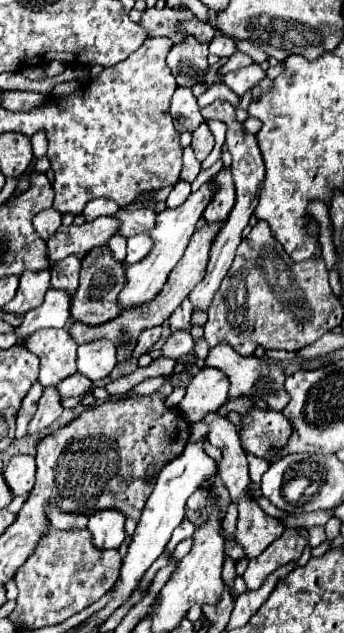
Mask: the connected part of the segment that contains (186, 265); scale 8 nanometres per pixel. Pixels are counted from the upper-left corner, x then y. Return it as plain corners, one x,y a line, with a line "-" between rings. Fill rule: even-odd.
200,222
200,226
196,228
196,232
192,234
190,238
190,244
182,256
182,260
174,266
174,270
170,272
168,276
168,282
166,286
162,288
162,292
148,304
140,306
140,308
134,308
132,312
124,312
122,316
118,316
116,320
110,320
102,326
86,326
86,324
80,324
80,322
72,322
68,324
68,332
72,334
72,338
78,342
78,344
86,344
86,342
92,342
92,340
100,340
100,338
108,338
116,344
118,348
118,362
124,362
132,356
132,350
134,350
134,344
136,344
136,338
142,330
146,328
152,328
152,326
160,326
164,320
170,318
170,314
180,306
180,302
192,292
192,288
202,280
202,276
206,274
206,264
208,264
208,258
210,258
210,248
212,248
212,242
214,242
214,236
218,236
222,224
206,224
206,222
-
122,338
128,338
128,344
122,344

